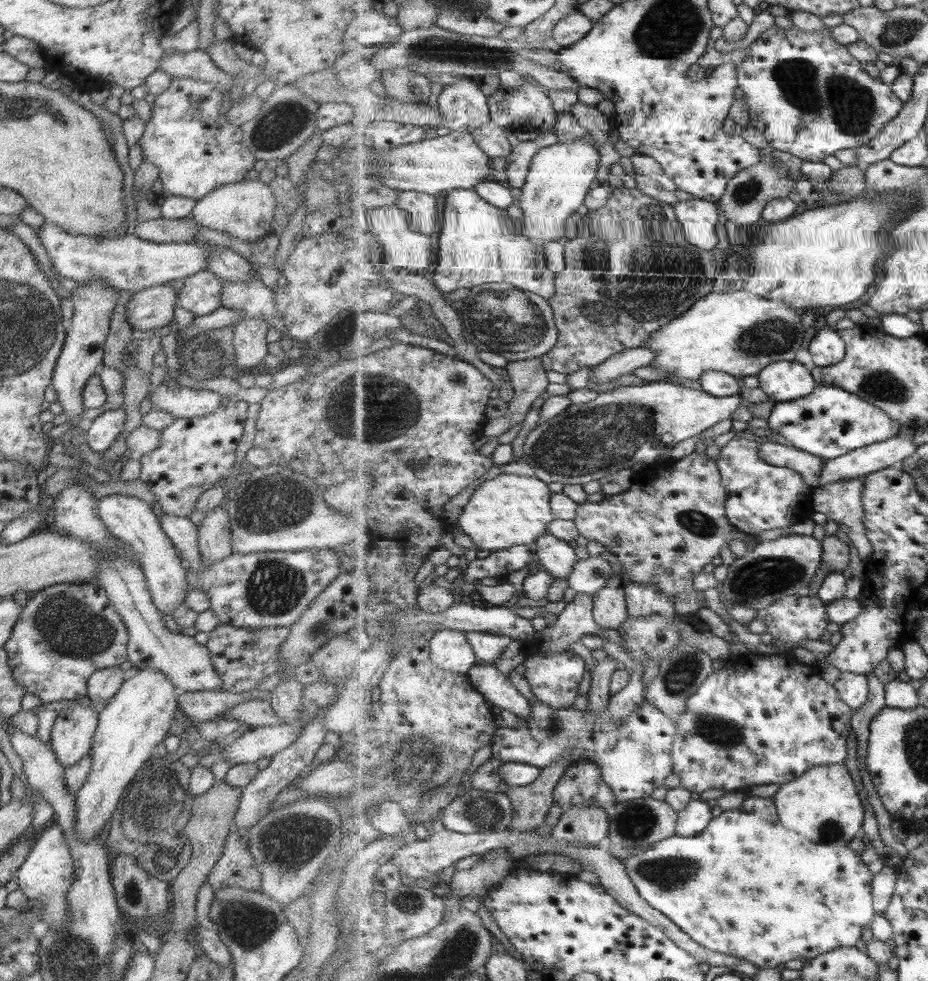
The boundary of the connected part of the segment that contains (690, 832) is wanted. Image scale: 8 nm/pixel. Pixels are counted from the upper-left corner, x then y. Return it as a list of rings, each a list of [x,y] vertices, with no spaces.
[[[693,799],[687,808],[679,813],[677,835],[697,836],[711,824],[717,810],[707,804],[707,801]]]

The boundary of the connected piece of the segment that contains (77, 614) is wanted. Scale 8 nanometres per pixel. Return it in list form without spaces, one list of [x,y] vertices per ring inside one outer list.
[[[95,581],[54,584],[32,592],[2,647],[9,659],[7,664],[13,681],[27,693],[38,696],[43,703],[77,700],[86,695],[87,680],[93,672],[119,667],[126,660],[127,630],[109,602],[107,593]]]

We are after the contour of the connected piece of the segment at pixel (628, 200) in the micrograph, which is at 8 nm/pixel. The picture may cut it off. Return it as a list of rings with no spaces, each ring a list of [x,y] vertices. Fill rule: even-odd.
[[[616,188],[613,196],[607,204],[596,211],[589,211],[582,220],[583,226],[589,228],[591,220],[597,220],[597,230],[595,224],[591,228],[593,236],[605,240],[609,244],[611,236],[621,236],[621,232],[633,232],[637,242],[629,244],[655,244],[655,246],[621,246],[621,256],[623,264],[625,260],[631,260],[631,270],[625,270],[623,274],[605,274],[605,276],[591,276],[591,274],[571,274],[571,260],[583,260],[586,247],[586,240],[583,237],[575,237],[564,243],[565,246],[565,271],[555,273],[555,296],[549,300],[554,310],[554,317],[558,325],[557,344],[547,354],[541,356],[545,370],[554,370],[561,374],[569,375],[579,372],[581,368],[591,369],[599,366],[605,360],[610,359],[618,352],[626,351],[631,348],[639,348],[648,342],[651,333],[658,331],[659,328],[669,324],[672,320],[678,319],[684,312],[702,298],[713,292],[715,274],[717,274],[717,264],[711,254],[701,254],[697,246],[693,246],[685,240],[685,231],[677,217],[674,206],[665,201],[651,198],[638,188]]]

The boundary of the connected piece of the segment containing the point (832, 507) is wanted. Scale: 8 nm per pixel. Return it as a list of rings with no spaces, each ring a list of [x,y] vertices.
[[[864,478],[842,480],[828,486],[819,486],[814,491],[814,509],[834,520],[857,548],[860,558],[867,562],[873,545],[867,538],[863,522],[865,509],[862,503]]]

